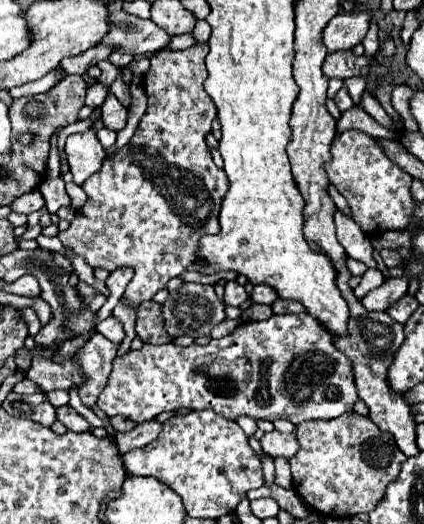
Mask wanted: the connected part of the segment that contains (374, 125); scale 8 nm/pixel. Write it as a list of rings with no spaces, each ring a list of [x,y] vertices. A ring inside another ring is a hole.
[[[352,107],[346,112],[343,112],[340,120],[337,121],[337,135],[347,129],[366,132],[373,138],[396,140],[393,133],[378,124],[369,114],[359,107]]]

